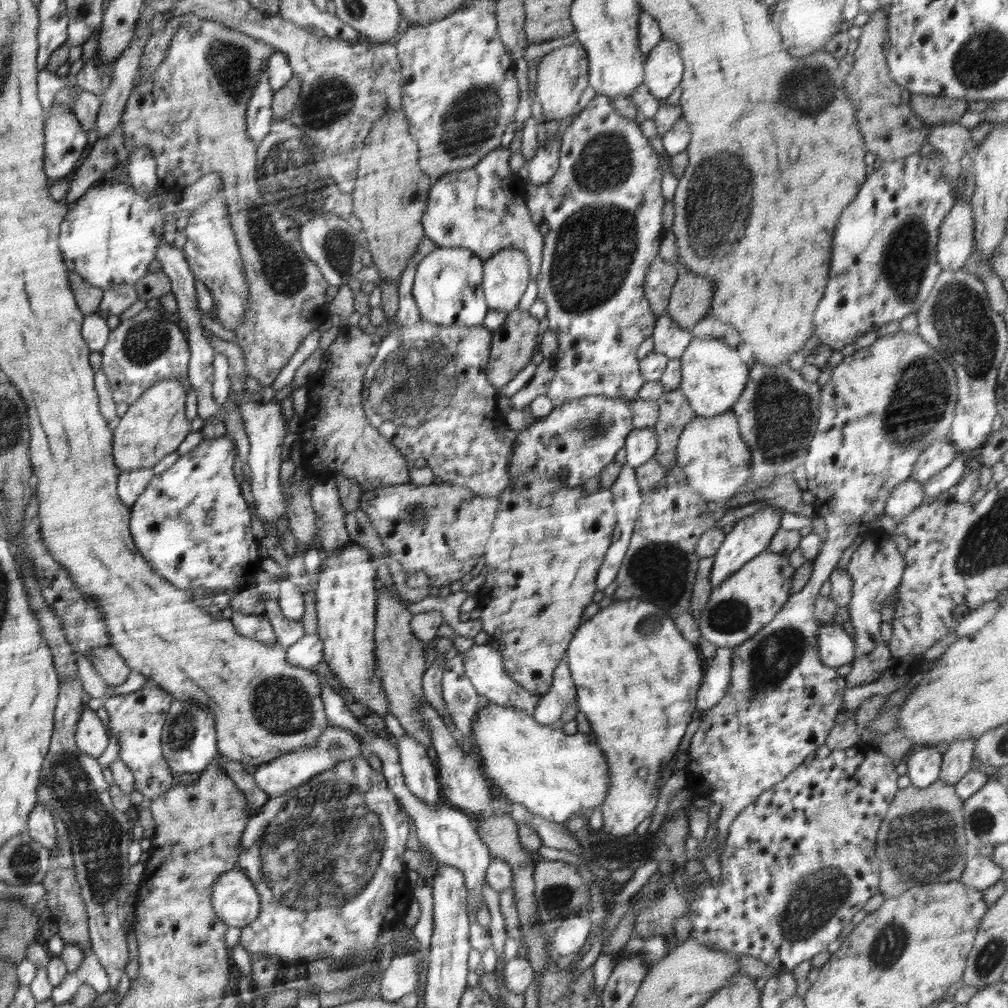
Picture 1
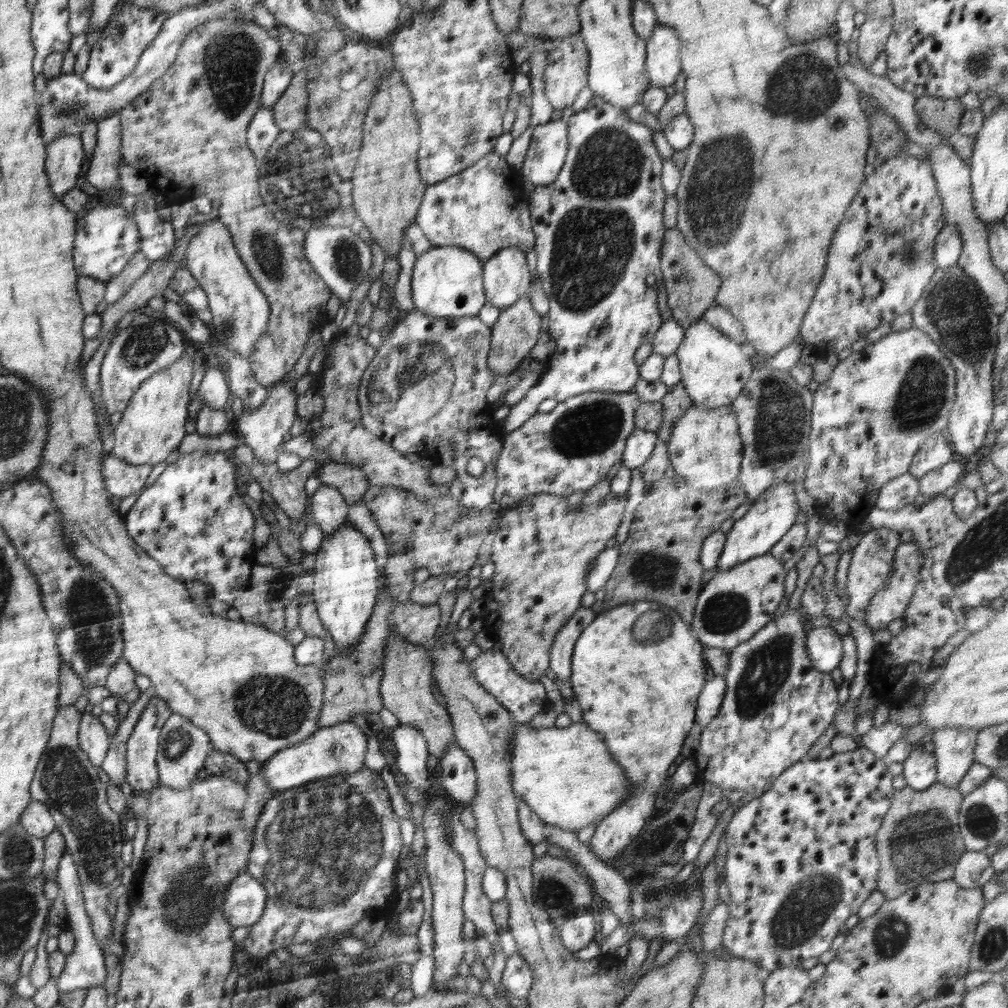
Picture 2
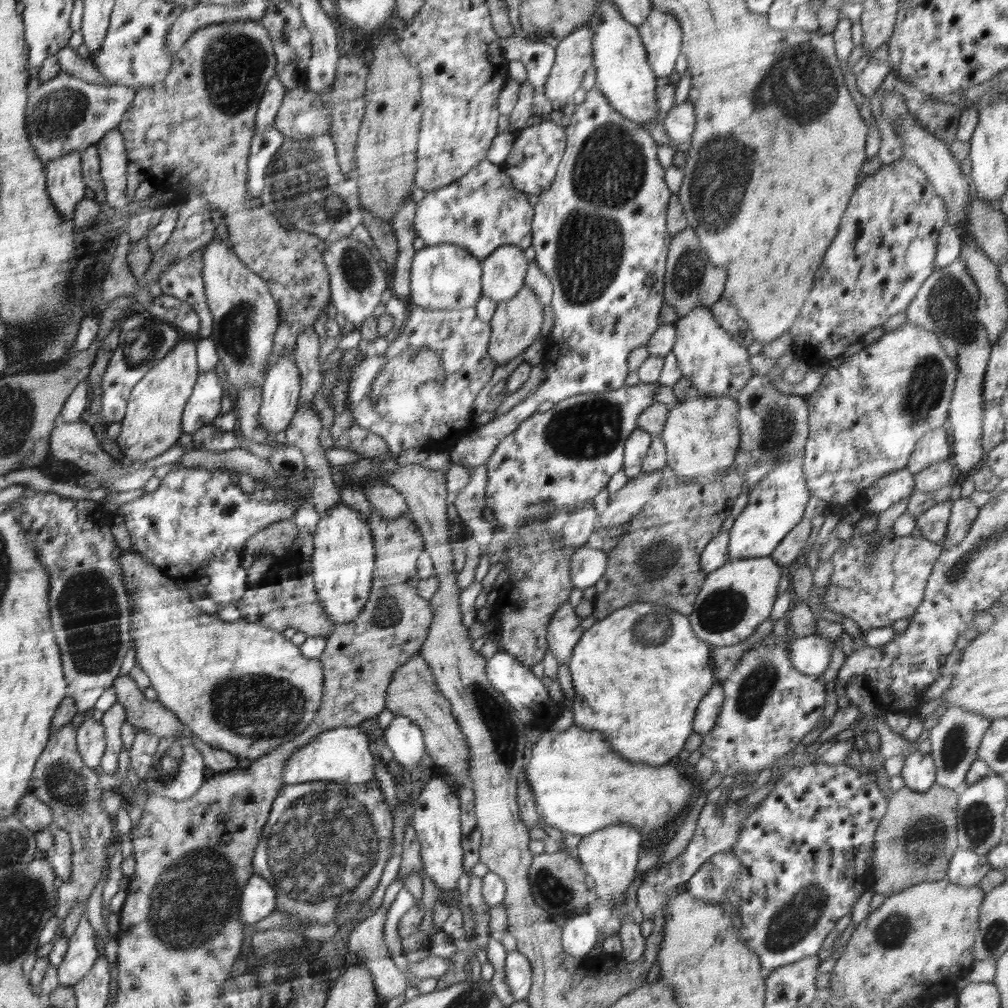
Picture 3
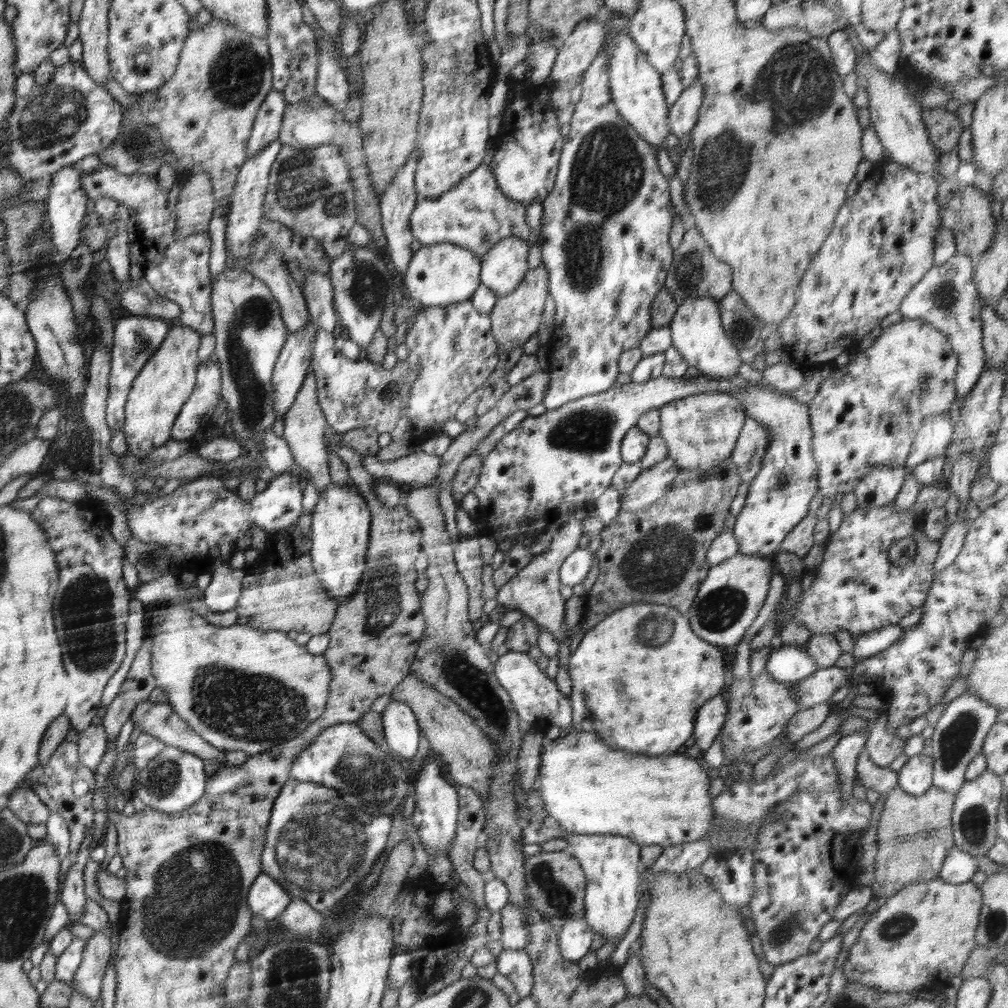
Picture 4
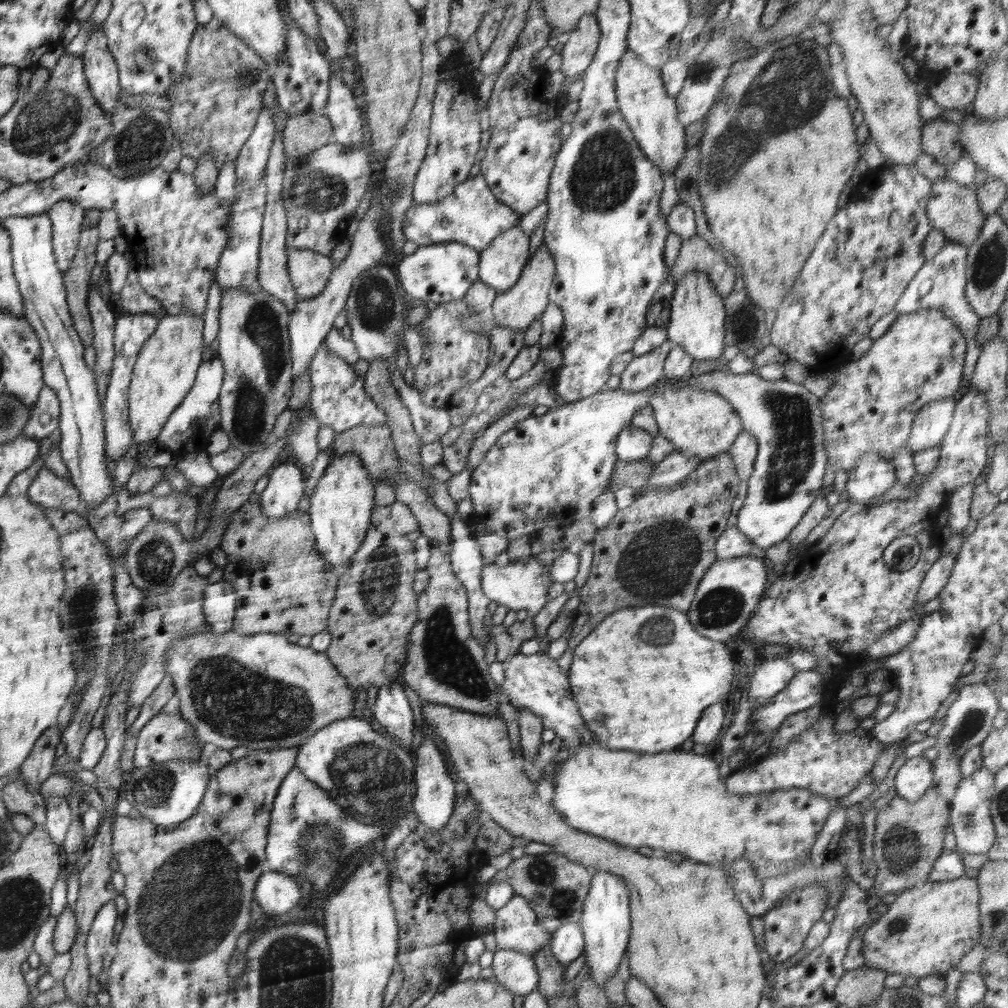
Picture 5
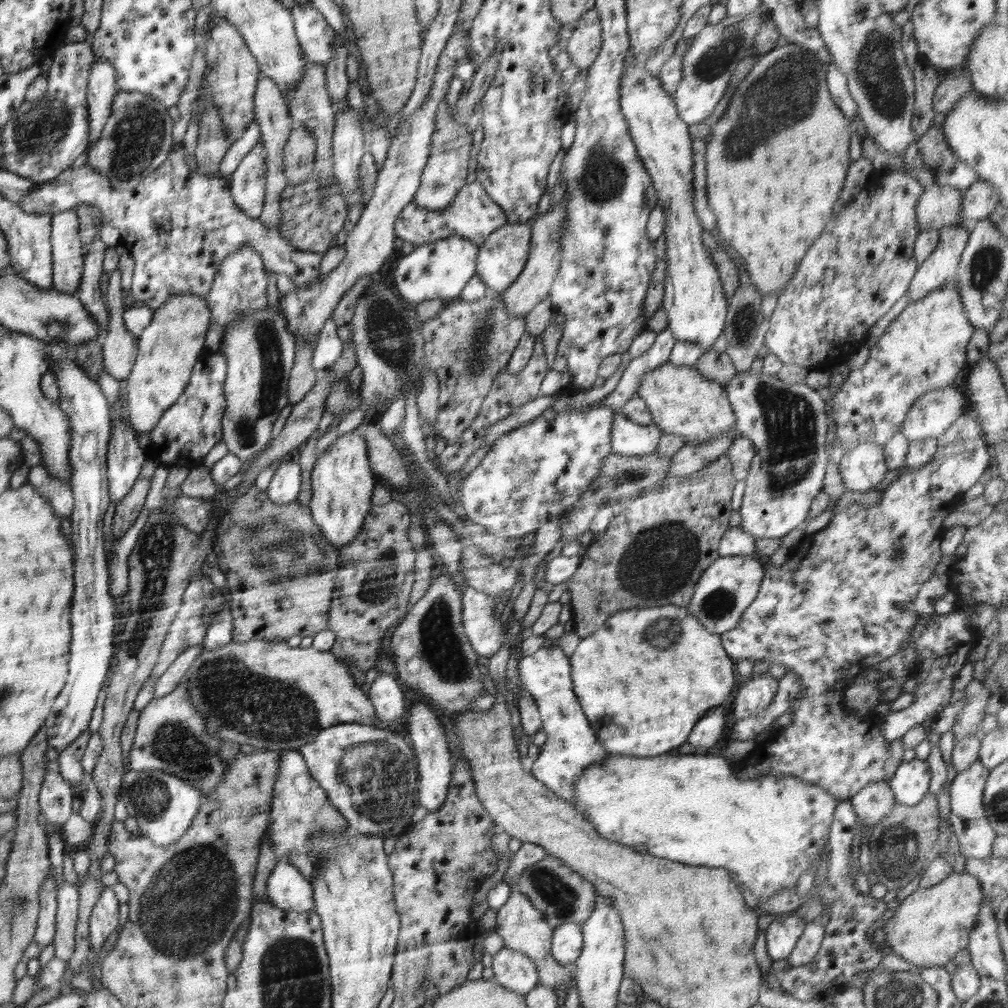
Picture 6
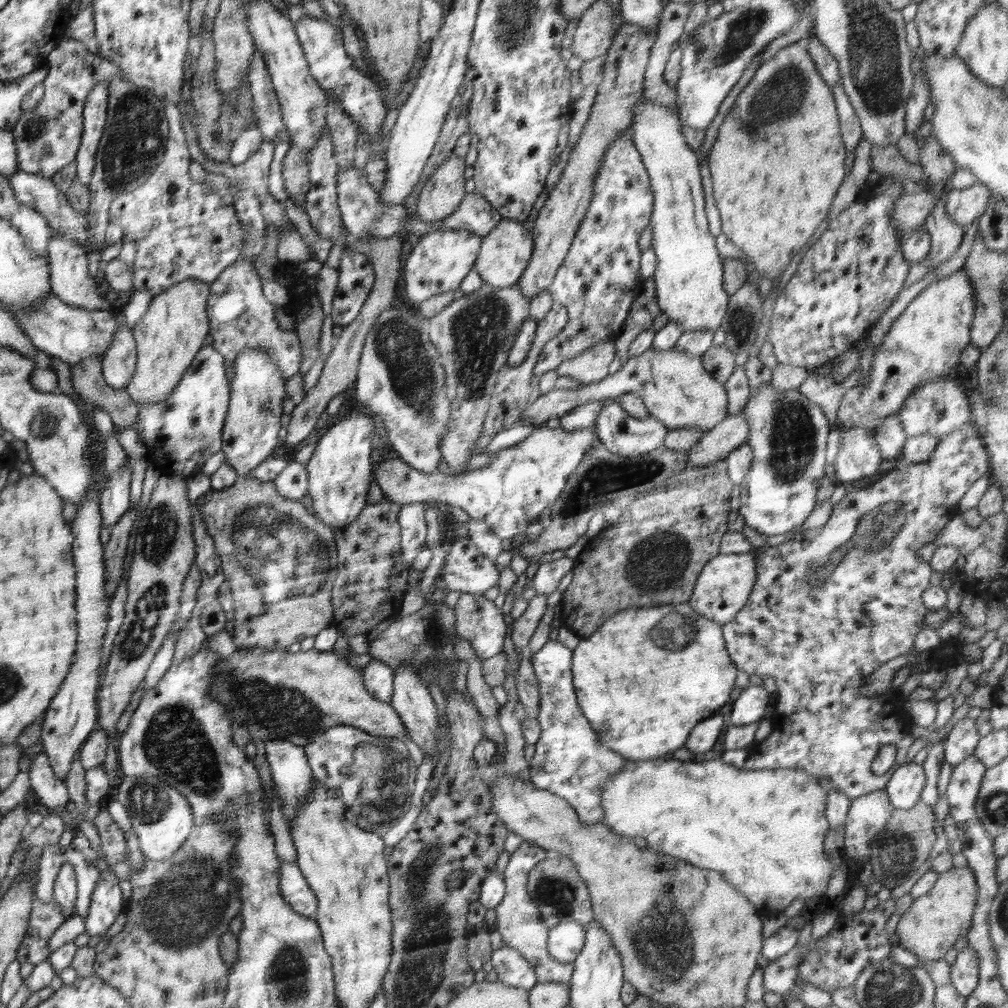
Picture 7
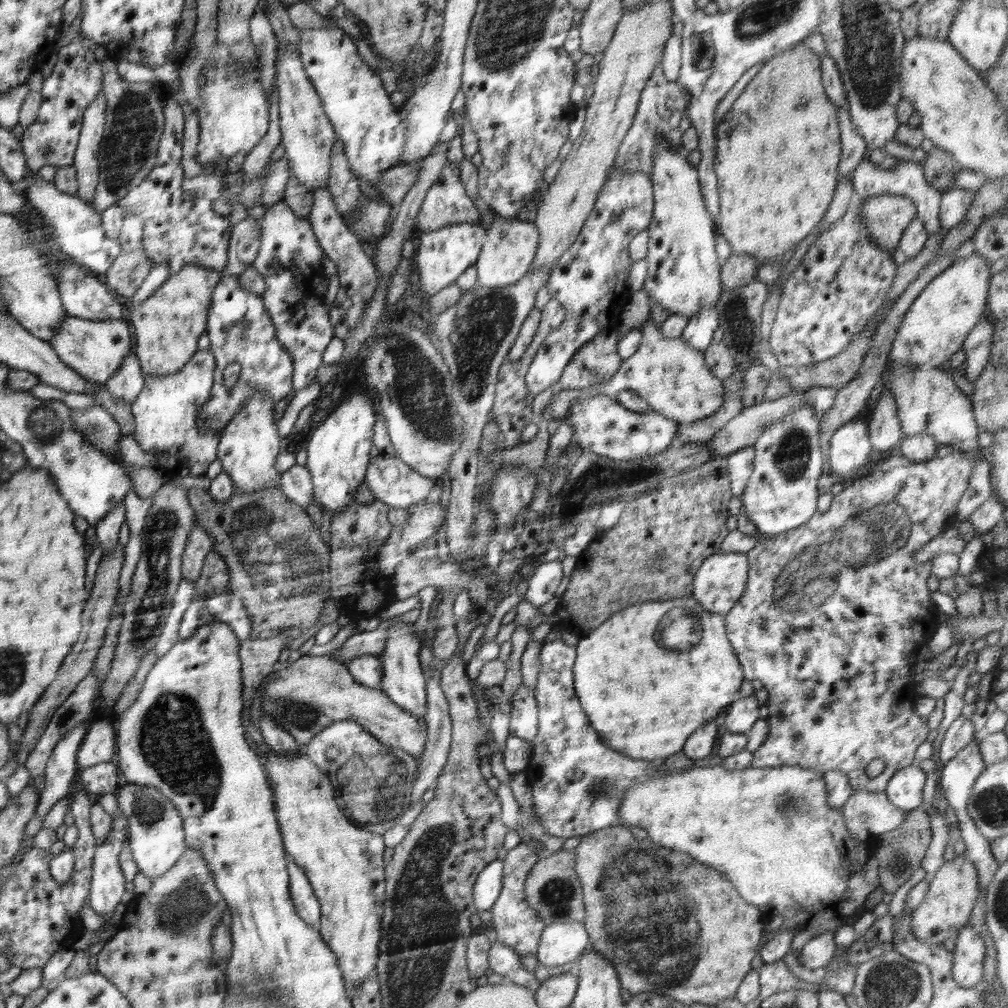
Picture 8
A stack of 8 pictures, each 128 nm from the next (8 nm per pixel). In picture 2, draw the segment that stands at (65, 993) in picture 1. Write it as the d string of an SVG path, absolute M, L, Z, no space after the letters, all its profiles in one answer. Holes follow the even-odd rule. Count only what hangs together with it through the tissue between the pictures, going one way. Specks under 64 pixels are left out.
M67 848L62 854L61 859L58 861L58 868L56 873L56 884L60 886L60 893L65 900L67 911L66 924L73 930L75 944L72 954L67 957L65 968L56 980L56 987L64 993L84 991L88 987L103 986L106 981L107 973L105 967L105 954L98 946L98 942L94 937L92 930L92 923L85 911L83 903L83 894L81 891L80 879L77 873L76 865L72 860L71 854L68 854Z

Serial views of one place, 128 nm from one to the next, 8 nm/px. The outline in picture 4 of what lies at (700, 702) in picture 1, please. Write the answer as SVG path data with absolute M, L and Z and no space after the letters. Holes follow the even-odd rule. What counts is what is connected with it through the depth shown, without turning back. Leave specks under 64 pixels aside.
M724 694L711 698L698 710L693 736L696 739L696 746L699 746L702 752L716 740L725 723L725 714L727 714L727 702Z

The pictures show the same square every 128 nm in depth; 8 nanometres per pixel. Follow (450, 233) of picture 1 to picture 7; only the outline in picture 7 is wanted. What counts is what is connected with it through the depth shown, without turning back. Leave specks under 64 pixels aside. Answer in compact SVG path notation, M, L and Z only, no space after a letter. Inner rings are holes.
M346 166L345 170L338 171L337 175L337 201L341 212L341 222L350 235L356 238L377 236L388 238L400 229L407 230L407 236L414 234L424 236L437 230L469 230L478 236L486 236L501 220L501 214L476 191L465 193L458 208L444 220L438 222L424 222L416 214L407 212L403 204L387 205L379 199L379 194L371 187L363 171L356 166Z

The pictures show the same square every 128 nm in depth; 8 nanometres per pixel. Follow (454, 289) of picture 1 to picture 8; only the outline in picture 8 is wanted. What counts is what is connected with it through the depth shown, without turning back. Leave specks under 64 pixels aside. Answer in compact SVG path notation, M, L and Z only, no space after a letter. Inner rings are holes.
M474 223L450 225L423 233L420 237L420 246L413 258L418 266L420 282L416 285L420 286L420 290L426 292L427 297L430 297L446 288L450 283L454 283L466 269L475 266L486 233L487 230L482 224Z

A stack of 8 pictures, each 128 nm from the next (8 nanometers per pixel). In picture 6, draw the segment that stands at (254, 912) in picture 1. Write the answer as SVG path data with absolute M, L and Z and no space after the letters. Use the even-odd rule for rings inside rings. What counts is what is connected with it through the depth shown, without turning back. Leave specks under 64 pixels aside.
M280 861L274 867L266 888L266 897L282 910L308 913L315 907L311 882L286 861Z

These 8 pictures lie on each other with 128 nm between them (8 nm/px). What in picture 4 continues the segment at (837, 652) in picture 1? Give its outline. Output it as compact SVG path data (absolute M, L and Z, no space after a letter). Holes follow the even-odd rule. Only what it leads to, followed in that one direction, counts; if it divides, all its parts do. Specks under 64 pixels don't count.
M778 646L769 654L765 671L774 682L795 682L810 676L818 667L803 646Z

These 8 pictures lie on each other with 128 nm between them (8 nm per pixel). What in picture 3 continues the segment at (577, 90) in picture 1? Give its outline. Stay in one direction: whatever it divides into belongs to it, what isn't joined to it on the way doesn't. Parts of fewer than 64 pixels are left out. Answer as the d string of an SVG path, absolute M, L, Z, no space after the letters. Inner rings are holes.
M585 25L578 27L562 41L555 42L555 61L544 88L545 97L549 101L554 102L556 106L558 106L560 102L563 104L568 98L572 98L574 92L576 92L581 85L587 85L589 83L593 68L592 37L594 37L593 31Z

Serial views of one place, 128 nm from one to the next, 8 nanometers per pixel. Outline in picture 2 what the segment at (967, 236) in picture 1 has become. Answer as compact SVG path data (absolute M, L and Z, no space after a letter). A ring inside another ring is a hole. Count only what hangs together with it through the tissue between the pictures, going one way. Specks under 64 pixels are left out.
M953 224L944 225L935 238L933 260L937 268L945 269L959 262L963 240Z

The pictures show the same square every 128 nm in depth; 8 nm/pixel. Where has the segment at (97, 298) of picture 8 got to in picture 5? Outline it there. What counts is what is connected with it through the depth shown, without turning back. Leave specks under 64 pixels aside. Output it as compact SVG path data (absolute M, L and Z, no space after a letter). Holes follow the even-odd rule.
M59 200L48 212L53 223L52 249L62 274L71 268L70 263L76 258L85 212L85 207L71 200Z

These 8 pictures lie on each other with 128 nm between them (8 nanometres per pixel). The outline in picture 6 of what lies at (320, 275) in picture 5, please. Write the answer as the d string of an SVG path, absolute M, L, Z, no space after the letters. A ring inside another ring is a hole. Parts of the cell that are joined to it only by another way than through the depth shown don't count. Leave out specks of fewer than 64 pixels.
M178 143L170 150L164 162L151 172L143 182L128 190L115 190L109 186L109 179L100 174L87 164L72 169L68 167L56 178L40 183L26 198L19 200L17 205L29 213L46 213L56 215L63 210L70 210L79 204L97 206L101 210L101 220L104 224L119 228L121 234L120 243L124 246L134 260L135 267L131 280L130 292L141 303L152 310L172 296L182 293L193 294L203 299L211 289L218 267L232 252L236 252L241 246L251 246L262 261L265 268L276 274L286 274L297 287L308 288L318 281L320 266L323 256L316 252L298 250L284 239L279 227L269 229L260 219L246 216L231 198L230 188L226 189L225 182L214 176L202 176L192 171L186 164L183 143Z

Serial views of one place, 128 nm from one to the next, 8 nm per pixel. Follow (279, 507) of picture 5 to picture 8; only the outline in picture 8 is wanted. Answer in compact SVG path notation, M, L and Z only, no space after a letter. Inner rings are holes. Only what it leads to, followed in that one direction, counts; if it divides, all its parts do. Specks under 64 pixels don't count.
M294 465L282 473L279 490L290 500L300 506L308 506L313 500L313 486L310 472L306 466Z

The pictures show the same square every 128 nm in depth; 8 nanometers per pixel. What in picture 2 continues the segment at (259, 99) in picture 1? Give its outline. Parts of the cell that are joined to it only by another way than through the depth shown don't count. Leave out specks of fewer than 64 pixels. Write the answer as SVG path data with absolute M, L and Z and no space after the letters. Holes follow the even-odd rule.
M260 103L247 129L247 145L258 162L265 158L267 150L280 133L272 110L264 108Z

